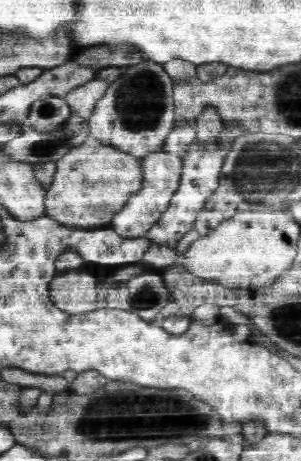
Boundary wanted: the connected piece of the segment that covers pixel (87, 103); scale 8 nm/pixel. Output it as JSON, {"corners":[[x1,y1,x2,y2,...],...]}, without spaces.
{"corners":[[92,78,84,82,84,84,75,86,68,94,65,94,63,101,68,104,72,114,77,114,87,121,91,115,93,106,102,96,106,87,106,82]]}

